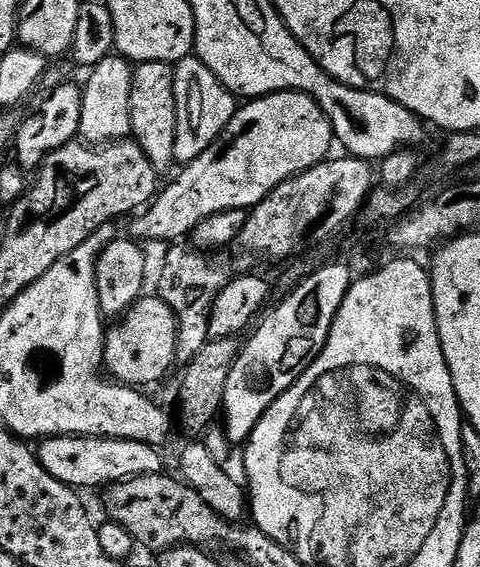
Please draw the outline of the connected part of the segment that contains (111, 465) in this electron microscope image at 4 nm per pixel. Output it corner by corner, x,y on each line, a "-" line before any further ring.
59,436
45,438
38,443
37,457
40,466
61,484
72,488
79,486
99,486
106,488
114,482
124,482
139,476
153,476
164,473
163,458
158,449
141,440
121,440
120,438
78,438

